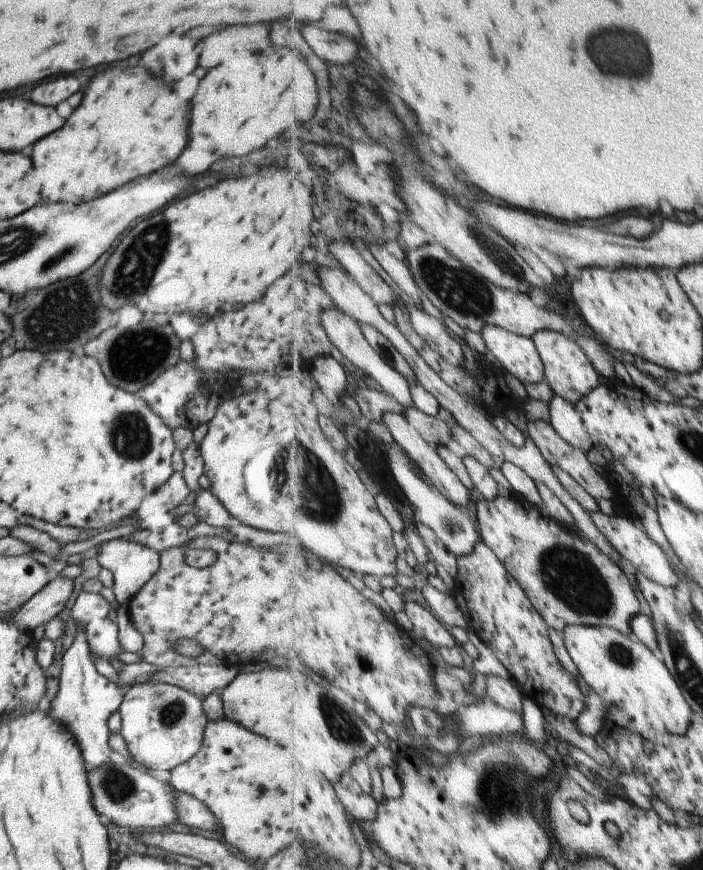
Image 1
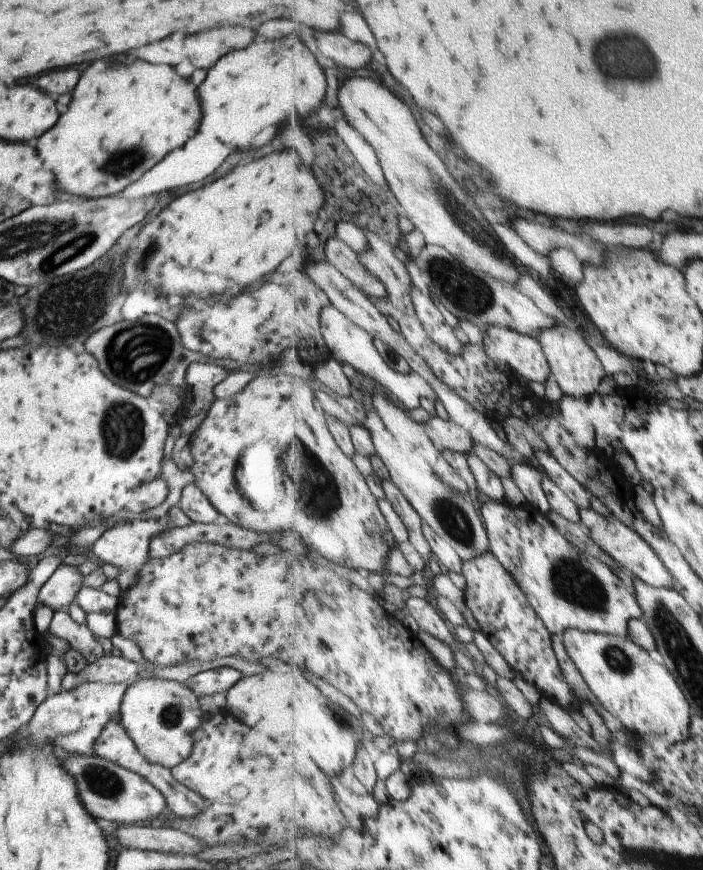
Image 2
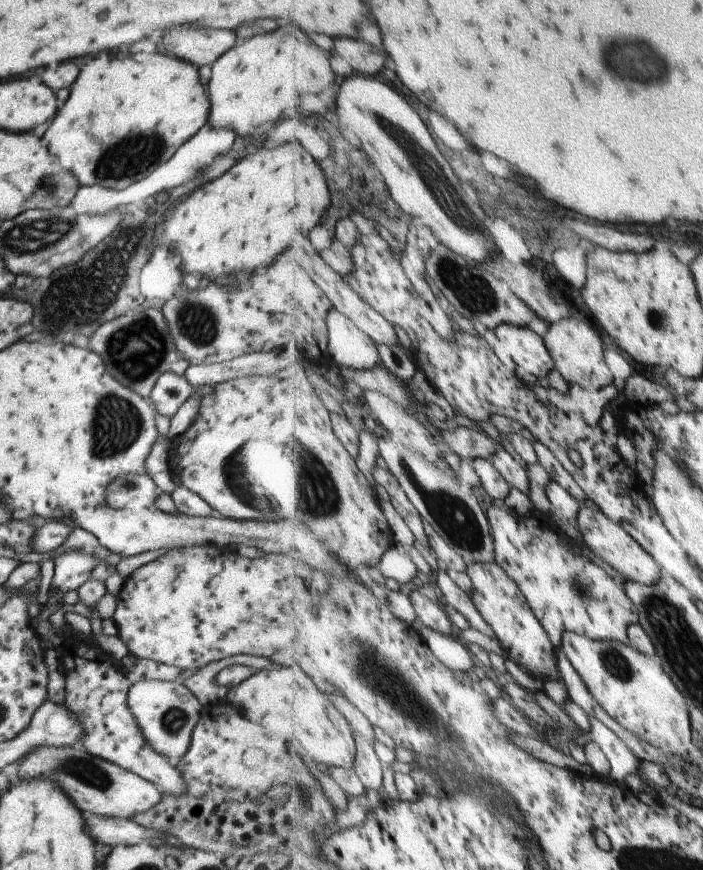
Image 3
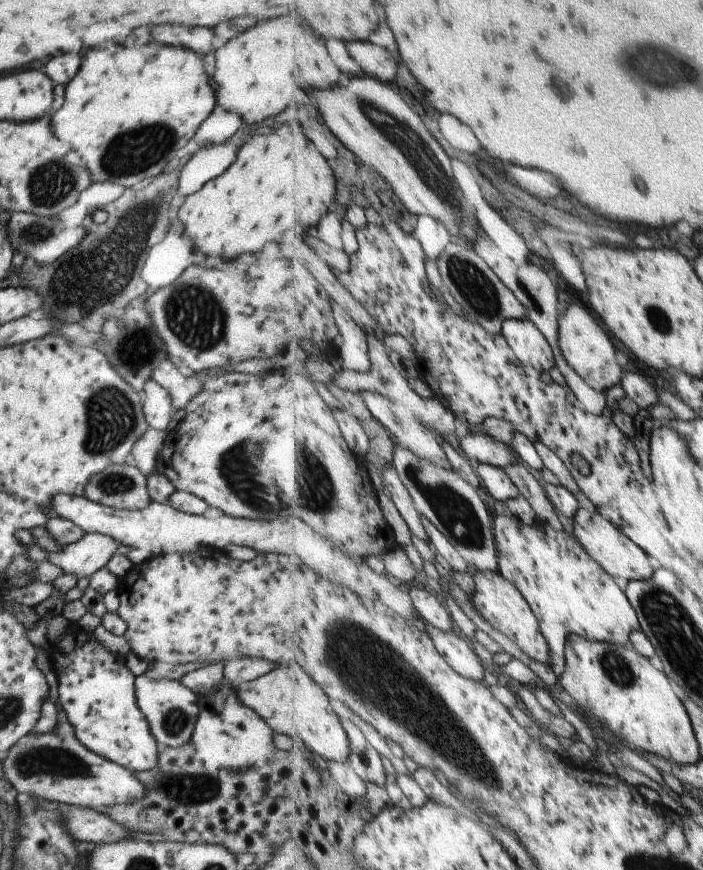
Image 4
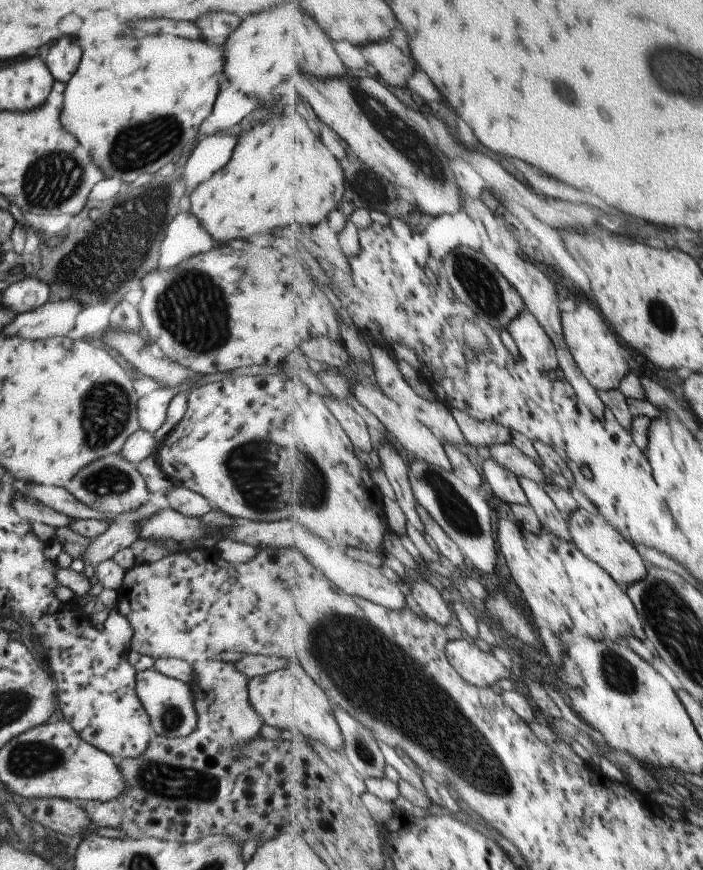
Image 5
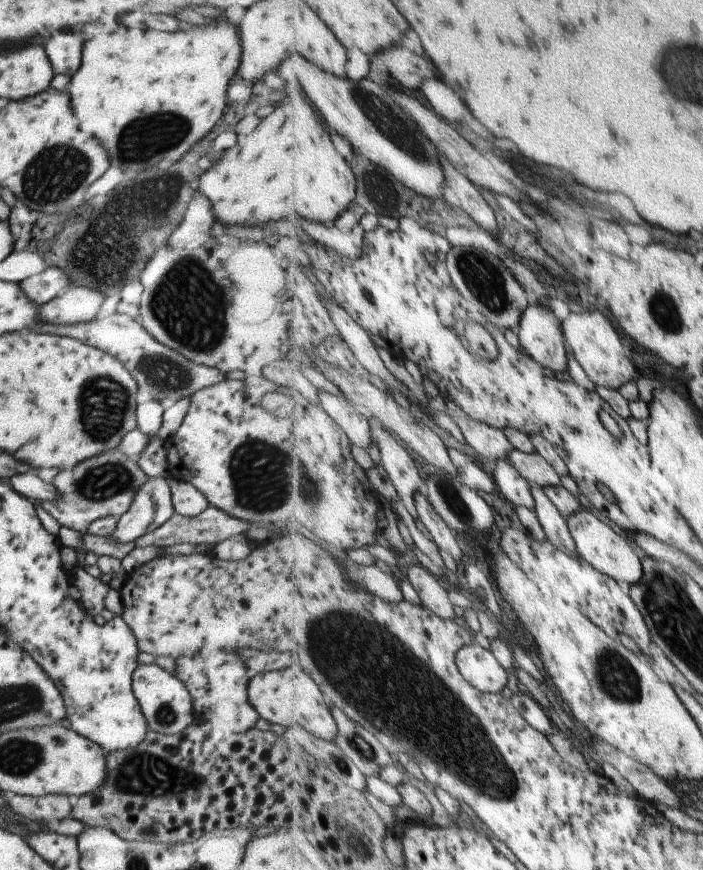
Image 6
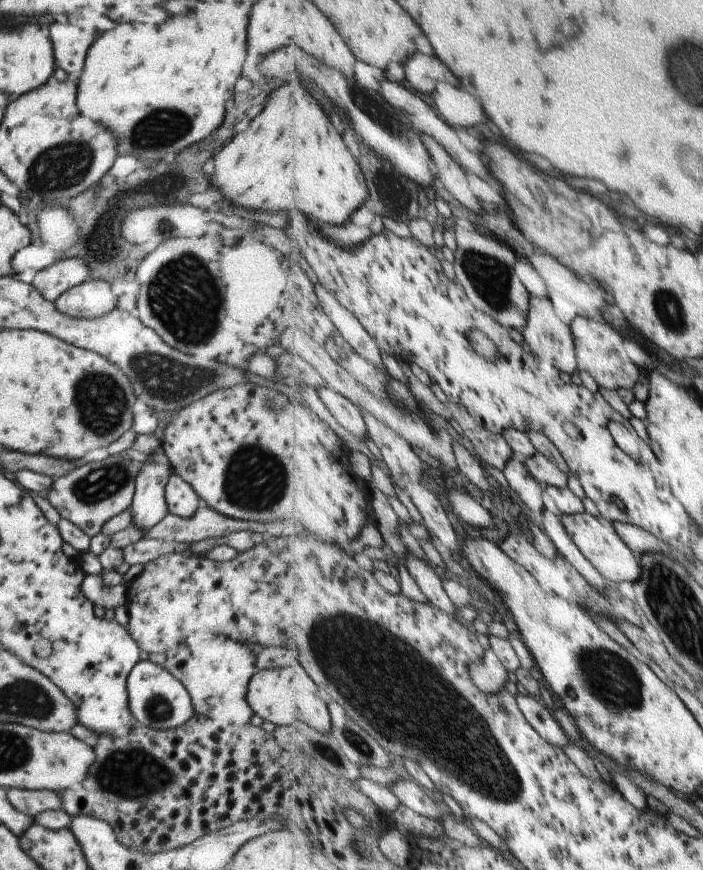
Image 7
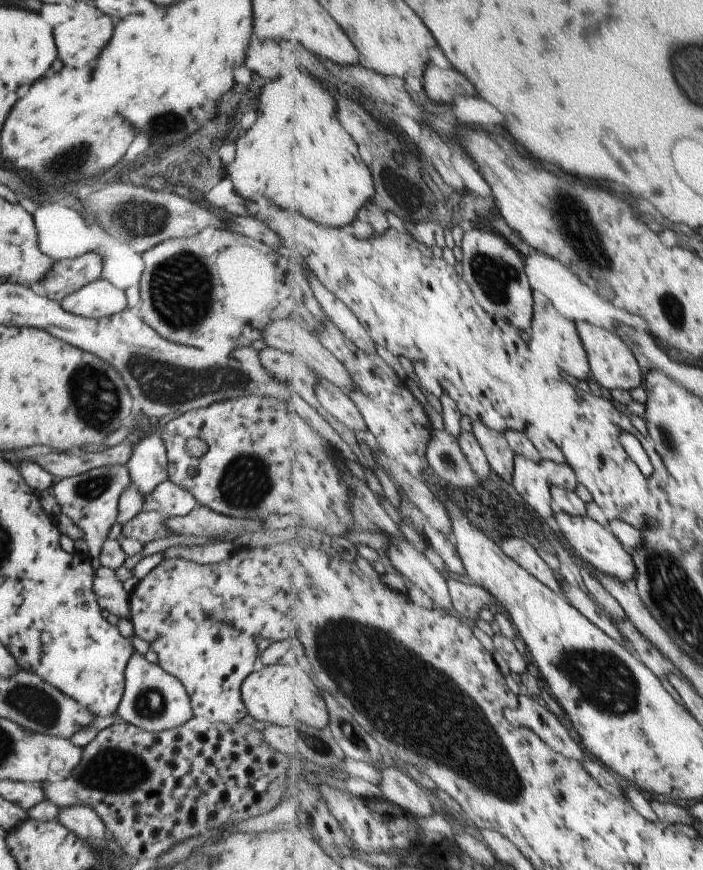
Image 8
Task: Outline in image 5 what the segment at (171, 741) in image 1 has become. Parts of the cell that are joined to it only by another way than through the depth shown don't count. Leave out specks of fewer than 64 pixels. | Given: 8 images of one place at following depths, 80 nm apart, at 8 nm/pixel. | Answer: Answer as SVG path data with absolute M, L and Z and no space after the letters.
M154 668L136 672L135 695L148 717L152 733L166 739L189 735L196 727L196 711L193 705L194 697L189 685L167 678Z

